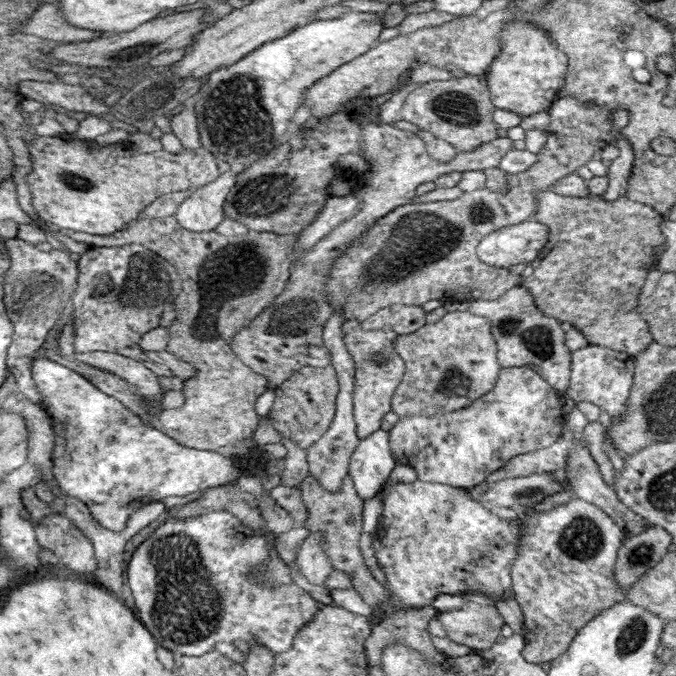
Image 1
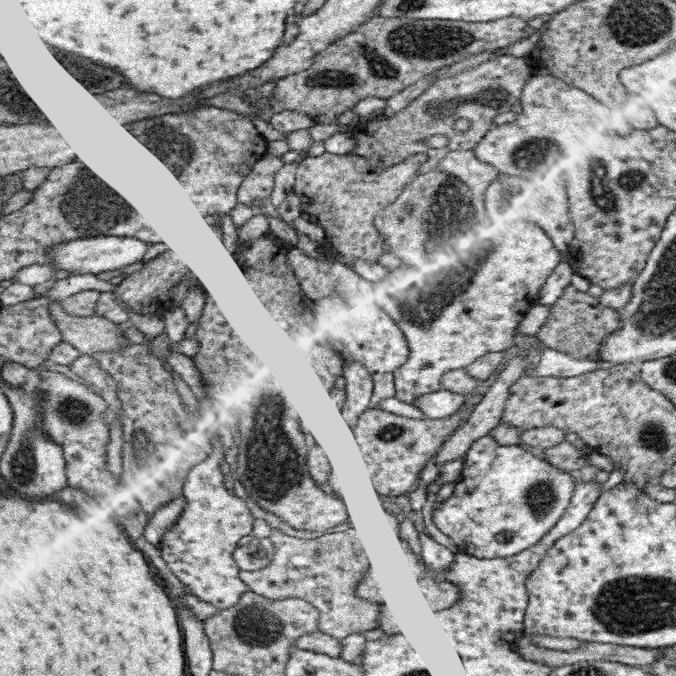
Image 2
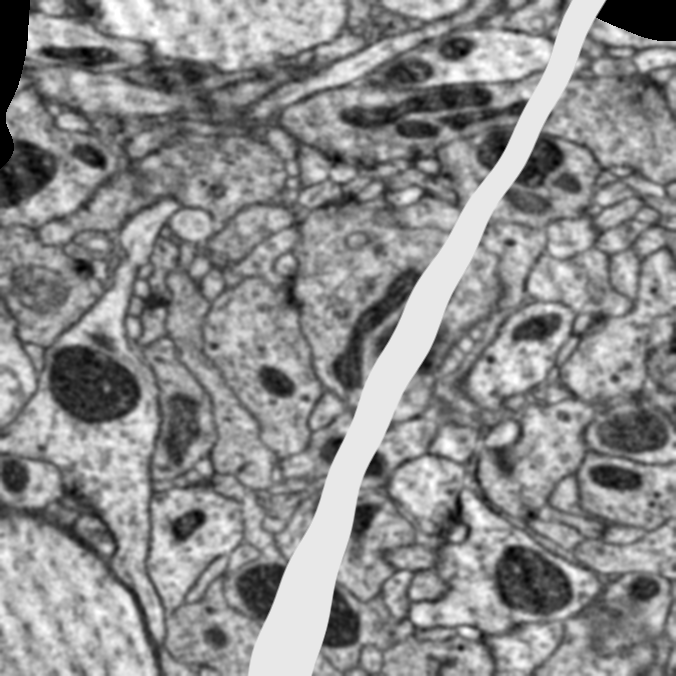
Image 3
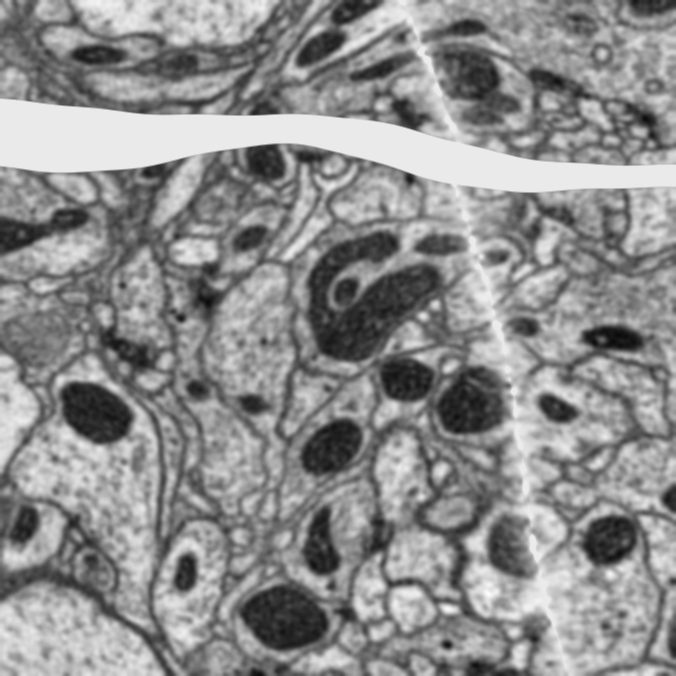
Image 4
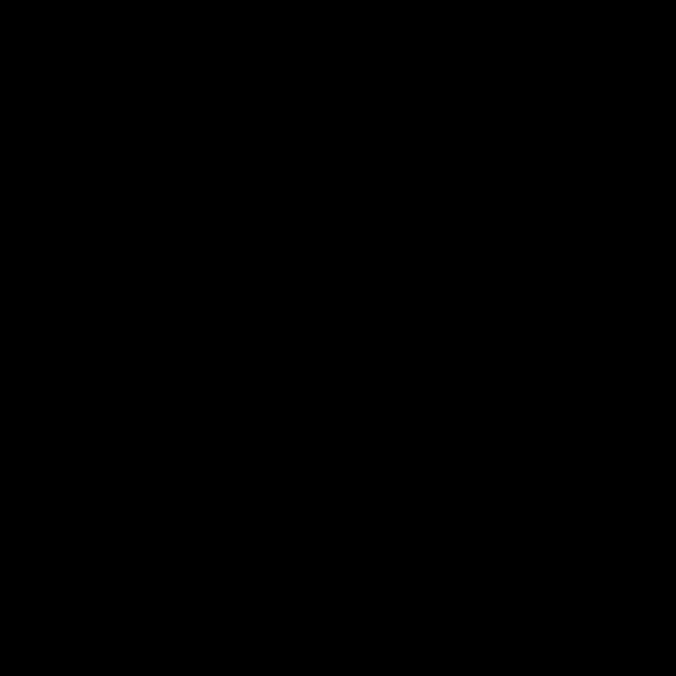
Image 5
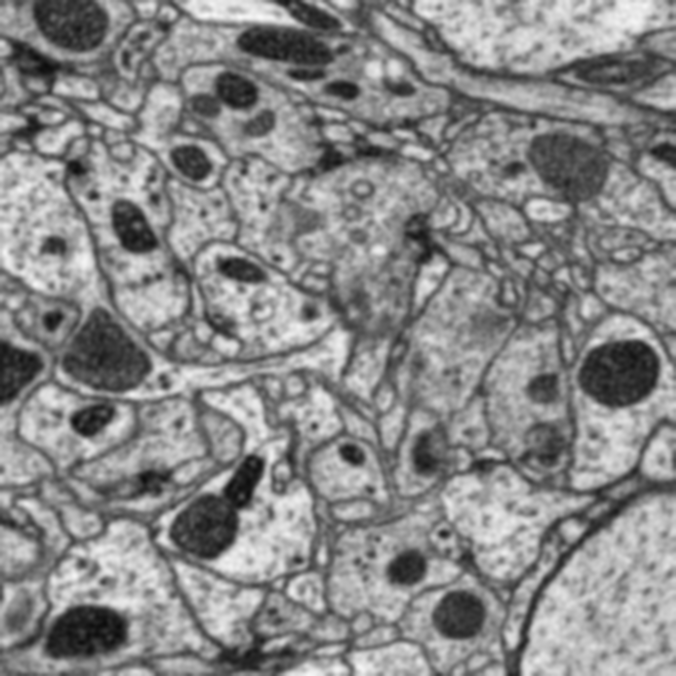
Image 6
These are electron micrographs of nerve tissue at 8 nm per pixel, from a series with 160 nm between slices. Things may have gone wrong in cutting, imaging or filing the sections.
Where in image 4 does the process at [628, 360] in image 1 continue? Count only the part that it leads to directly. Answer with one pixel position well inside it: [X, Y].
[646, 397]

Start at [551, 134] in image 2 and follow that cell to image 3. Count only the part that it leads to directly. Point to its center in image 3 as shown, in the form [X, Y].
[567, 239]

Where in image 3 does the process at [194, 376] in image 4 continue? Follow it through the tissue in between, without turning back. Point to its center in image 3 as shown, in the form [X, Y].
[240, 453]

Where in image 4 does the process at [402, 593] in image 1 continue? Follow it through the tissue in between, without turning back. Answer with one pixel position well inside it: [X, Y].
[404, 475]

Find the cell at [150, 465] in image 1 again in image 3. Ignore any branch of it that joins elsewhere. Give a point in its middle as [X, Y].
[94, 418]

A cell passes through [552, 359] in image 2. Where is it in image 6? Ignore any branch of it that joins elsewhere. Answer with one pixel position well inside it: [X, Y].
[236, 523]

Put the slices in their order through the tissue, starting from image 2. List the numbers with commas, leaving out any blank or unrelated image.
2, 6, 3, 4, 1

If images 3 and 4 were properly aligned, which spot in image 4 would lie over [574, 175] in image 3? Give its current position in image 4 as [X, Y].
[501, 85]

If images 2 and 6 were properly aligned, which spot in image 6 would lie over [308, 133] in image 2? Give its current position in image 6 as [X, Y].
[406, 132]

